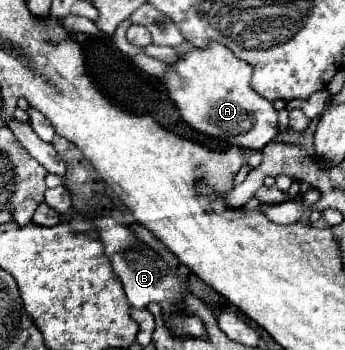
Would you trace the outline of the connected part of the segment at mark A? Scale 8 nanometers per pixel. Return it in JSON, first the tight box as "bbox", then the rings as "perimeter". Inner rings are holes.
{"bbox":[164,44,278,150],"perimeter":[[[210,44],[210,48],[190,50],[178,64],[170,66],[164,76],[170,98],[178,106],[182,118],[198,132],[238,144],[250,150],[262,150],[278,134],[278,112],[272,102],[258,96],[252,86],[252,68],[248,62],[236,58],[230,48]]]}

